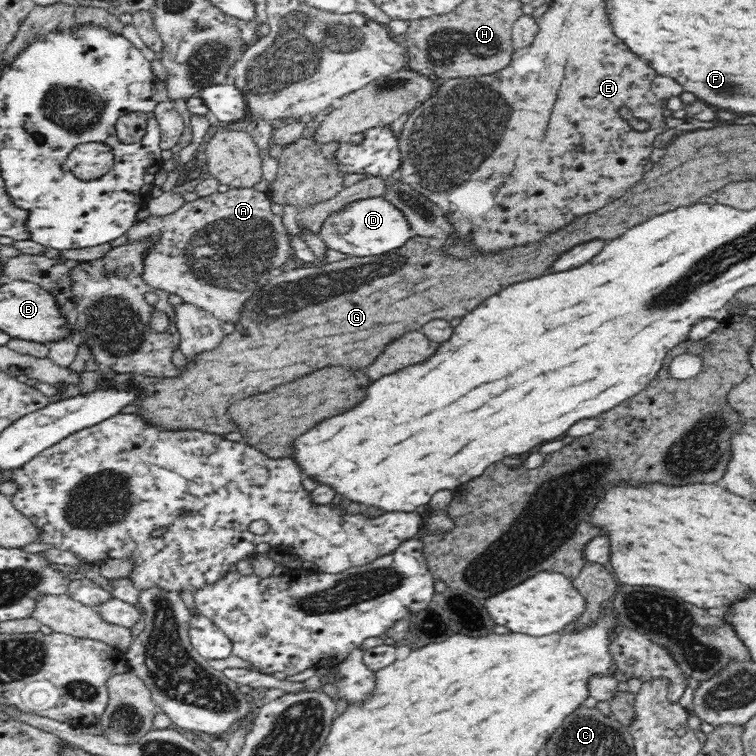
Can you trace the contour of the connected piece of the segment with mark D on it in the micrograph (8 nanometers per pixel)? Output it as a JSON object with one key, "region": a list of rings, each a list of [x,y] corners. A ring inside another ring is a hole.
{"region":[[[380,196],[351,202],[333,212],[325,220],[320,238],[328,249],[365,257],[383,255],[404,246],[411,238],[410,233],[411,227],[405,214]]]}

